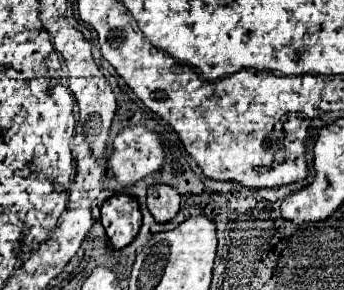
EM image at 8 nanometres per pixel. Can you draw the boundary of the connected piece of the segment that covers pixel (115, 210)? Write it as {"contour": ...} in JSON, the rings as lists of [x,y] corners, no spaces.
{"contour":[[[113,194],[101,206],[101,224],[111,240],[113,248],[127,246],[139,232],[141,212],[137,198],[129,194]]]}

